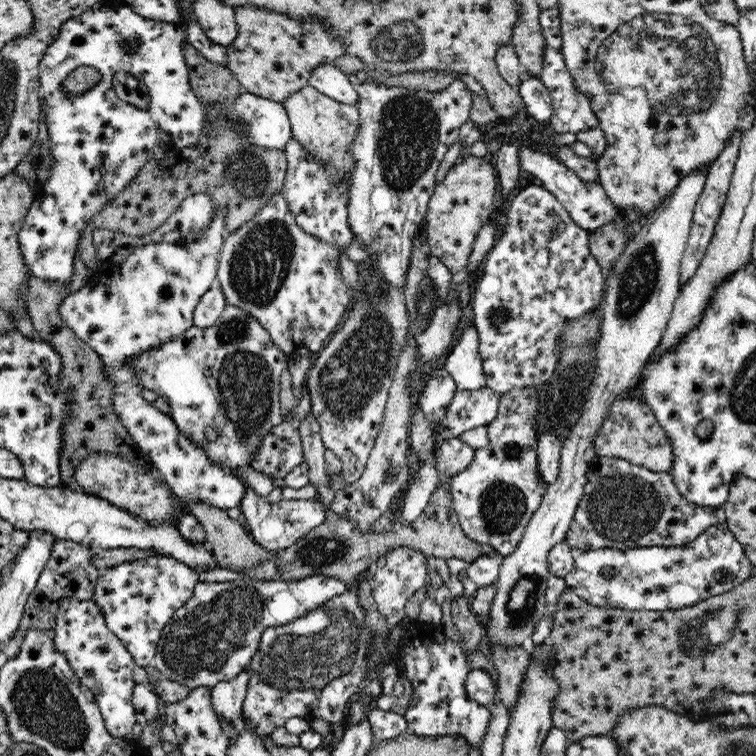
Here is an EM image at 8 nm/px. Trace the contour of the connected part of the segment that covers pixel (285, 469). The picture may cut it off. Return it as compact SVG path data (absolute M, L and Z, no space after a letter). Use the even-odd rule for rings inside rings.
M282 422L264 435L249 466L280 483L302 459L303 446L299 430L288 422Z

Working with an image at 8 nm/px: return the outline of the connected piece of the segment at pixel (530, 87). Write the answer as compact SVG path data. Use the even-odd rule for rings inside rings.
M528 74L527 79L522 79L518 90L529 114L536 121L547 124L553 113L553 104L549 90L541 79Z

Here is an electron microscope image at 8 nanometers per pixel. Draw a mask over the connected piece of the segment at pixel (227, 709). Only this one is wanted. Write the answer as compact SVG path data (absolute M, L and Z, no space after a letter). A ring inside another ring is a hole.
M245 669L236 678L219 682L211 688L212 708L222 722L233 722L241 717L248 683L249 670Z

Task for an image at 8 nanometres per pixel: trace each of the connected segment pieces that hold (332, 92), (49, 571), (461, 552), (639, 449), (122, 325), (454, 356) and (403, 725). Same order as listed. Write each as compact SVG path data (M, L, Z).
M323 64L313 68L308 77L308 85L338 102L352 105L358 102L356 87L348 81L348 76L334 64Z
M57 539L52 546L52 554L37 580L37 586L28 597L24 608L23 621L20 628L16 629L13 636L17 640L24 639L24 634L30 629L50 631L55 628L58 608L62 598L74 598L76 600L93 600L94 587L98 577L105 569L96 568L91 558L95 553L94 547L72 542L71 540Z
M439 485L430 496L428 506L422 510L422 514L406 526L400 525L397 529L378 533L378 552L388 552L397 547L408 547L416 551L423 552L438 558L457 558L462 559L468 564L476 560L480 555L485 555L490 548L482 546L475 540L468 538L463 533L463 528L459 523L459 518L455 514L454 507L451 506L452 499L448 491Z
M625 393L612 404L610 417L606 418L594 438L596 456L618 457L632 464L648 468L651 472L671 473L674 455L668 435L663 431L652 409L642 398Z
M225 205L215 206L213 210L214 220L207 226L208 234L200 242L192 242L186 246L167 243L150 243L138 247L124 262L112 269L103 279L91 282L76 292L70 293L58 307L61 319L69 326L80 339L90 346L100 357L107 369L107 382L113 385L113 406L120 418L121 424L126 427L132 437L133 444L141 452L143 458L152 459L158 474L167 482L173 494L182 499L183 504L202 501L228 510L234 506L240 507L242 498L247 494L247 486L236 475L226 472L220 465L216 465L208 459L206 452L200 447L195 447L169 416L156 409L155 404L147 402L141 397L144 387L138 383L134 375L134 360L158 345L166 344L174 337L180 336L193 324L193 312L201 299L201 296L209 290L212 281L217 276L219 265L219 250L224 242Z
M474 324L462 330L458 342L445 357L444 368L453 377L458 391L476 391L487 386Z
M370 703L365 716L370 721L370 727L372 727L377 740L396 738L396 736L402 734L408 728L408 721L406 721L404 715L390 710L384 711L378 709L373 703Z

